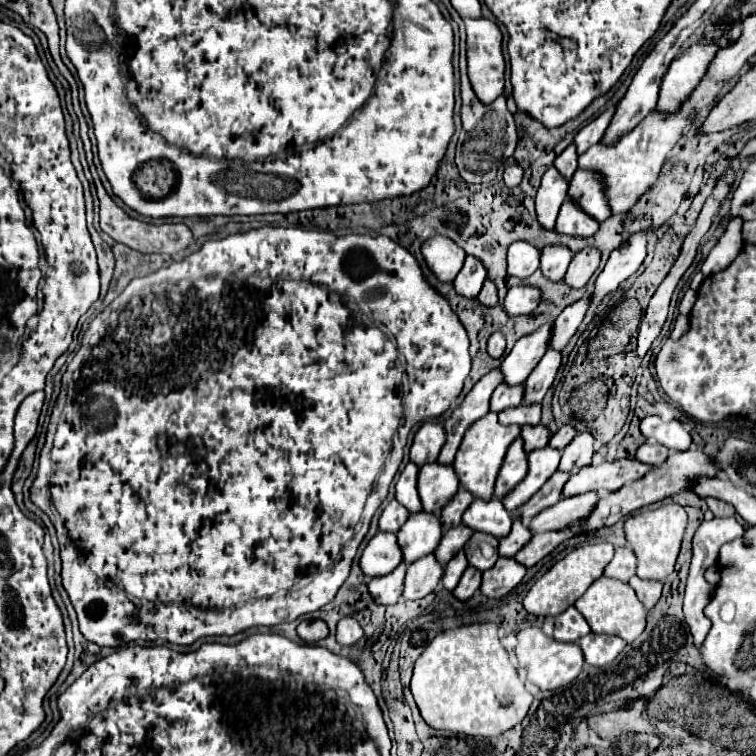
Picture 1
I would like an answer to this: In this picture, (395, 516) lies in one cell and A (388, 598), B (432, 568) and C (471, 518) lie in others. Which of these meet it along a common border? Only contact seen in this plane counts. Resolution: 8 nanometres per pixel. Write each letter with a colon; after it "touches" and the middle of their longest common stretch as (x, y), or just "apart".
A: apart
B: apart
C: apart

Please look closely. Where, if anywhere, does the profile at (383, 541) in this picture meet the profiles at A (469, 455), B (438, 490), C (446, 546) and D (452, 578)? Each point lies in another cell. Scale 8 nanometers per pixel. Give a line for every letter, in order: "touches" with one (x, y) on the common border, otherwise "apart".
A: apart
B: apart
C: apart
D: apart

